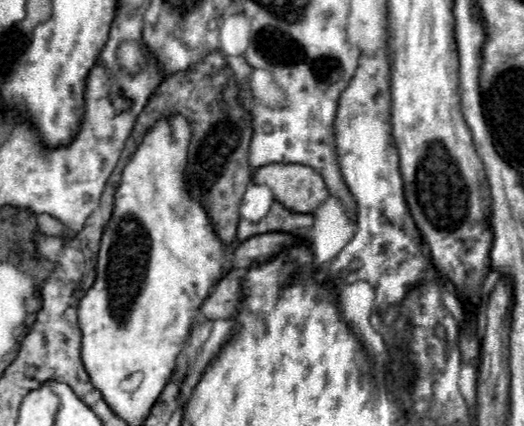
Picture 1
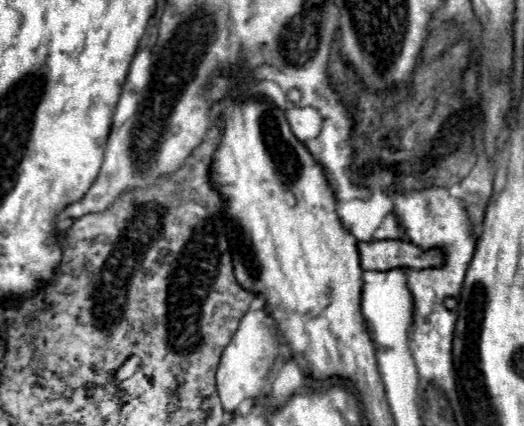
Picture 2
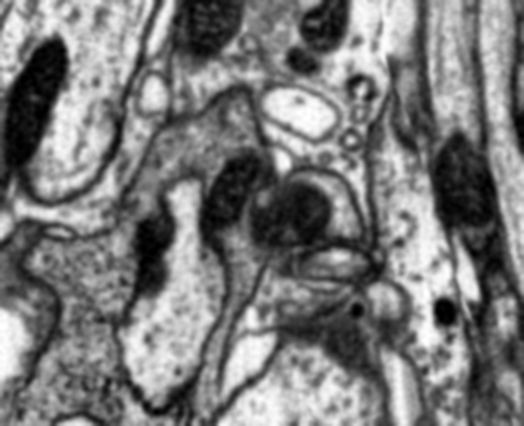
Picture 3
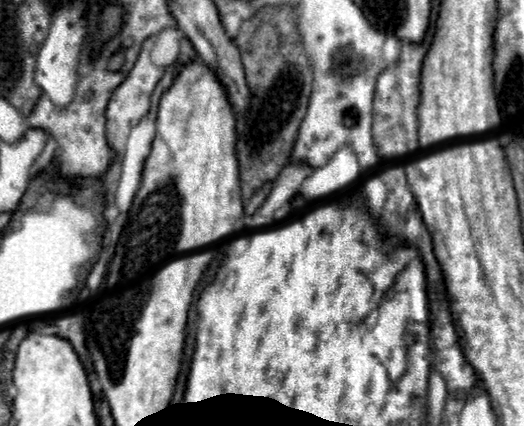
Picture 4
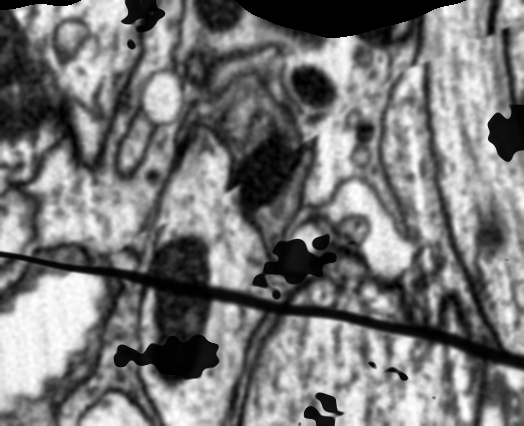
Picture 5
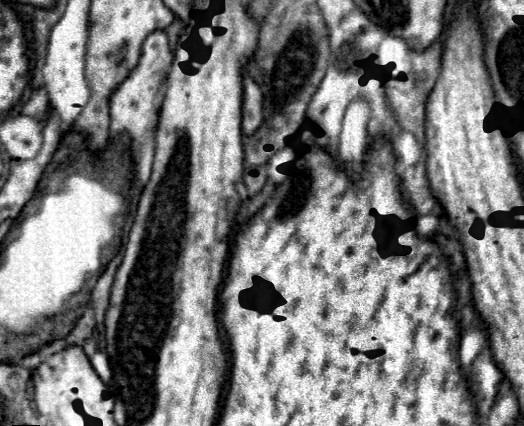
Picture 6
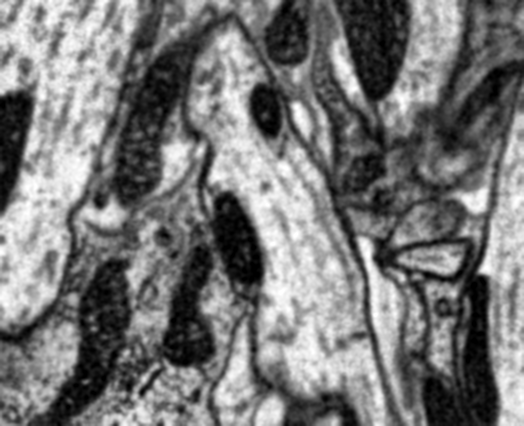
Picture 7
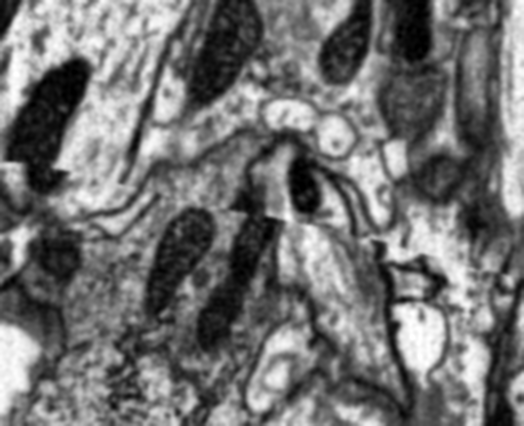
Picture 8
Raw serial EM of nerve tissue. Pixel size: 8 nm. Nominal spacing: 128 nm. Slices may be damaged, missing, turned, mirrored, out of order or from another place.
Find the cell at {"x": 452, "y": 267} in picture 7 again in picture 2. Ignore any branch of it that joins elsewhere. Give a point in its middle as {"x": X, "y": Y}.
{"x": 384, "y": 255}

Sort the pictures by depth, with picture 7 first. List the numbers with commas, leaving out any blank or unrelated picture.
7, 2, 8, 3, 1, 5, 4, 6

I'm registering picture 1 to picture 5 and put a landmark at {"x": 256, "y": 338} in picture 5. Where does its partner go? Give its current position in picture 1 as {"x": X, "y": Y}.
{"x": 198, "y": 325}

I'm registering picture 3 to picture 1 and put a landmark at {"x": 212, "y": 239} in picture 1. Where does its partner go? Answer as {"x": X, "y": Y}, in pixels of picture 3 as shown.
{"x": 241, "y": 253}

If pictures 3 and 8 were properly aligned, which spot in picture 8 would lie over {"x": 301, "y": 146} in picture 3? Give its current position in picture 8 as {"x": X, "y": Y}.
{"x": 321, "y": 159}

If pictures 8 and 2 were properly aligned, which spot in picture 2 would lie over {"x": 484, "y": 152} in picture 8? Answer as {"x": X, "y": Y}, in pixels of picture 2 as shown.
{"x": 461, "y": 120}

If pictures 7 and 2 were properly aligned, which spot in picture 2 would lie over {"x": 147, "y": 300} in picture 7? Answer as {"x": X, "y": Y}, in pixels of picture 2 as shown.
{"x": 147, "y": 300}

